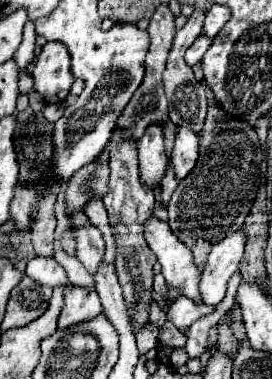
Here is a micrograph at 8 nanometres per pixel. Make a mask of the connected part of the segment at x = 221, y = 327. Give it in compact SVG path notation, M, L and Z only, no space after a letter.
M234 303L234 307L230 309L230 315L224 317L222 321L218 321L218 325L216 325L216 331L218 331L218 347L226 355L230 355L230 357L234 357L236 351L240 349L240 343L234 337L234 331L232 331L232 323L236 323L236 319L242 321L242 313L238 309L240 309L240 305Z

